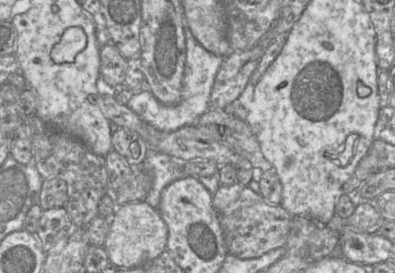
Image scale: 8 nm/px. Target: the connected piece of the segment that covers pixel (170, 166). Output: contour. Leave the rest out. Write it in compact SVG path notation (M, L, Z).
M150 148L147 151L142 168L151 178L151 188L145 202L152 208L158 209L164 188L175 180L186 177L179 164L175 163L174 160L177 160L177 157L171 157Z

